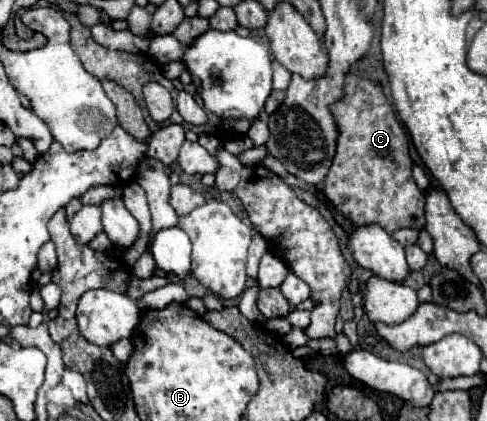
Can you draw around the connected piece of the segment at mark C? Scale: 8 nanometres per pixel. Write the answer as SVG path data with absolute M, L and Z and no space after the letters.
M348 74L344 84L344 98L338 104L334 104L332 112L336 116L340 138L334 162L324 180L324 194L328 196L328 200L356 226L380 224L388 234L400 228L420 230L424 226L424 192L416 186L412 178L412 160L408 154L406 132L396 120L396 114L386 96L382 94L380 86L372 80Z

